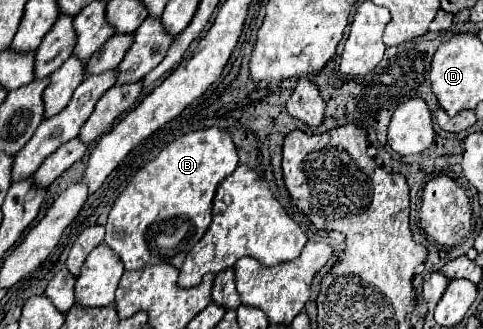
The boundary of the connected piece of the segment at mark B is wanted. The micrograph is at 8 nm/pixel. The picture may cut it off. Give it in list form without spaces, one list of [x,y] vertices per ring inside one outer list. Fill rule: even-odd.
[[[217,127],[187,133],[169,143],[157,159],[135,173],[113,203],[107,217],[105,245],[123,261],[127,271],[149,265],[181,267],[189,249],[199,243],[211,223],[211,201],[217,185],[235,171],[237,149]]]

